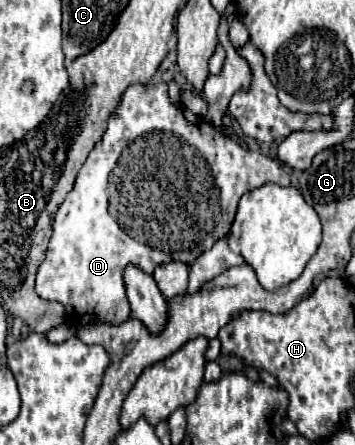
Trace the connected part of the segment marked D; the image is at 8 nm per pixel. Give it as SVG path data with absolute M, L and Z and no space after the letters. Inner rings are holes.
M166 83L156 87L134 85L124 93L102 141L90 151L76 177L74 189L56 213L46 259L36 275L36 293L42 299L62 303L68 319L74 323L124 323L130 317L122 283L122 271L128 263L138 265L144 273L152 273L158 265L168 261L190 265L202 251L208 251L216 239L228 235L240 197L266 183L290 185L290 175L278 161L242 149L236 141L224 137L216 127L210 127L210 123L202 121L186 107L172 105ZM128 231L136 231L136 237Z

